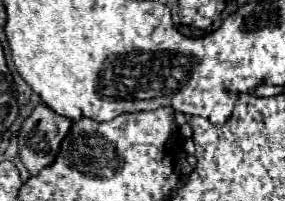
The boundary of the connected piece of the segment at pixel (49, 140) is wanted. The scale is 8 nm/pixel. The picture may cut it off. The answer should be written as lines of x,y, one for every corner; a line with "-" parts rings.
42,103
32,111
32,115
22,123
22,129
18,133
20,159
30,175
40,173
40,169
56,161
60,143
68,135
70,127
72,121
68,117
54,113

